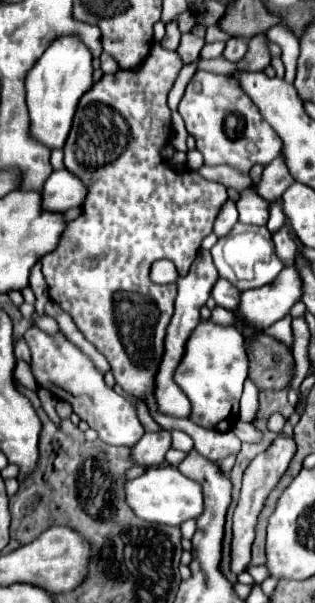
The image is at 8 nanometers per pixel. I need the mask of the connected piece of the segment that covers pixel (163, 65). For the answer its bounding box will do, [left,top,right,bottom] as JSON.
[41,42,241,464]

